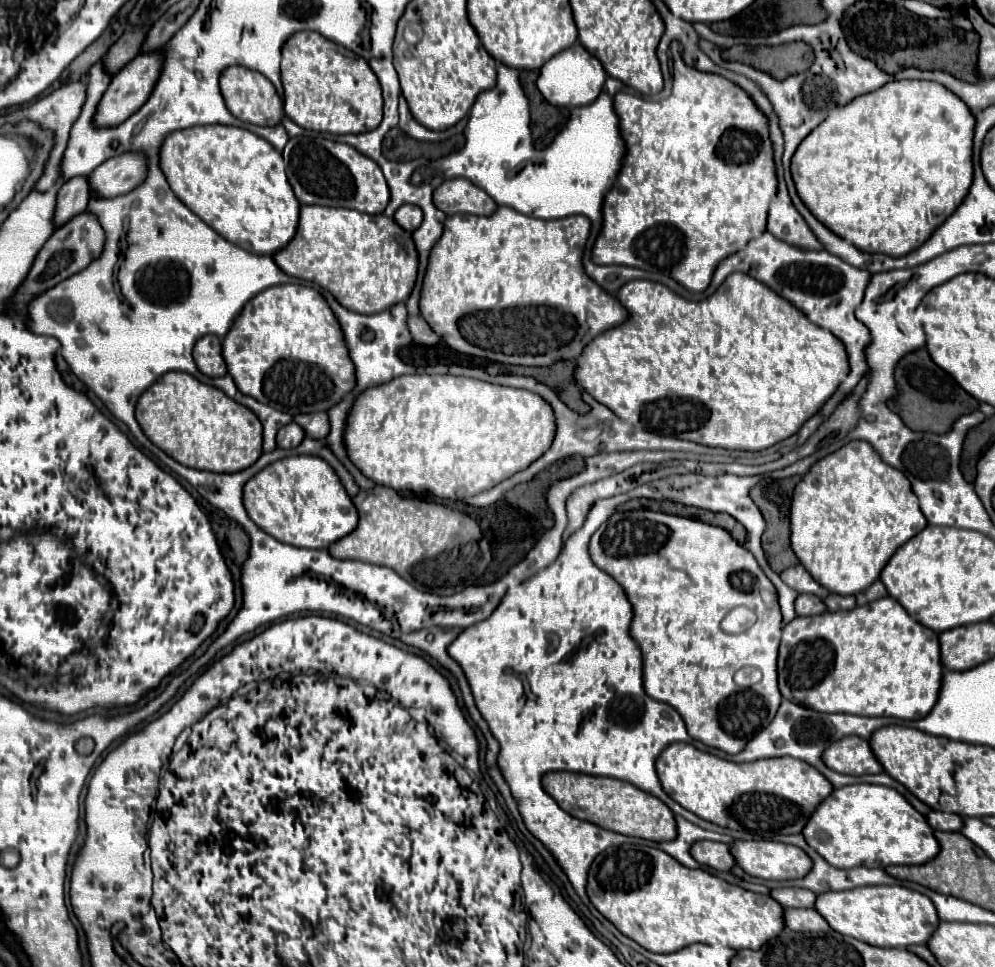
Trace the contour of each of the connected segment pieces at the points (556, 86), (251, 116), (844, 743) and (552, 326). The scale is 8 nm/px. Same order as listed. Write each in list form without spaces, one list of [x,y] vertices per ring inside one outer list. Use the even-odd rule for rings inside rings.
[[[575,42],[571,48],[559,52],[541,68],[537,88],[541,90],[545,100],[553,106],[587,106],[599,96],[605,80],[607,72],[603,70],[599,58],[589,54],[581,42]]]
[[[231,66],[221,74],[221,94],[229,112],[241,122],[257,124],[257,126],[279,126],[283,120],[283,100],[279,98],[275,86],[259,72],[247,70],[241,66]]]
[[[847,736],[833,742],[823,752],[823,762],[841,774],[881,774],[883,766],[871,752],[871,744],[859,736]]]
[[[499,206],[497,212],[489,218],[485,216],[469,216],[469,214],[455,214],[445,220],[445,232],[435,244],[429,268],[423,280],[423,292],[421,292],[421,316],[431,324],[431,328],[457,352],[487,358],[501,364],[523,364],[523,366],[551,366],[559,360],[575,360],[581,356],[583,348],[601,332],[623,324],[629,318],[629,312],[623,308],[623,304],[611,296],[607,290],[603,290],[595,280],[591,280],[583,268],[583,250],[587,244],[591,232],[591,220],[587,216],[569,216],[559,220],[537,220],[529,218],[509,206]]]

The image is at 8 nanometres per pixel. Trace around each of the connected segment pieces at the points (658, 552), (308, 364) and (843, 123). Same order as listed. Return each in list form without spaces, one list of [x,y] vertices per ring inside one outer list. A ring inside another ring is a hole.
[[[643,508],[619,512],[599,526],[599,530],[591,536],[589,554],[603,572],[623,586],[633,606],[635,616],[631,622],[631,636],[643,652],[645,692],[659,702],[671,704],[685,720],[693,740],[719,748],[727,754],[741,752],[747,740],[771,724],[781,706],[781,692],[777,684],[777,656],[783,628],[781,608],[777,600],[773,608],[765,606],[763,596],[777,596],[777,590],[759,568],[755,556],[737,544],[737,540],[723,528]],[[737,606],[751,608],[757,614],[757,622],[741,634],[727,634],[721,630],[721,620]]]
[[[281,284],[263,290],[247,302],[223,340],[223,358],[237,388],[255,400],[279,408],[291,416],[305,412],[327,412],[337,406],[345,394],[355,388],[355,364],[349,356],[341,324],[329,308],[327,300],[311,286]]]
[[[893,80],[879,90],[863,94],[853,102],[849,102],[847,106],[837,108],[819,128],[815,128],[815,132],[811,132],[811,136],[807,136],[807,140],[799,144],[799,152],[795,152],[791,160],[791,174],[795,180],[797,192],[799,196],[803,196],[803,202],[807,204],[807,208],[811,208],[815,218],[821,220],[827,228],[831,228],[835,234],[843,236],[847,242],[851,242],[863,252],[881,250],[883,254],[897,258],[925,244],[931,238],[931,234],[945,222],[945,218],[949,218],[969,194],[969,188],[973,184],[973,134],[975,134],[973,112],[967,108],[967,104],[963,104],[959,96],[955,96],[943,84],[927,82],[927,80]]]

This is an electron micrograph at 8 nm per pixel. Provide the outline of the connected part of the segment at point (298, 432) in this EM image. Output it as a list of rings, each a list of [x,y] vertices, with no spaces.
[[[291,422],[287,426],[283,426],[277,434],[277,446],[279,448],[297,448],[305,438],[303,428],[299,428],[299,424]]]

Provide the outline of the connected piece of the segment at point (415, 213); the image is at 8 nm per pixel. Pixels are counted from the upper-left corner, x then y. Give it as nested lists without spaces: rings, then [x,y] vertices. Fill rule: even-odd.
[[[405,204],[395,212],[395,222],[399,222],[401,228],[407,228],[409,232],[413,232],[423,222],[423,210],[419,210],[415,204]]]

